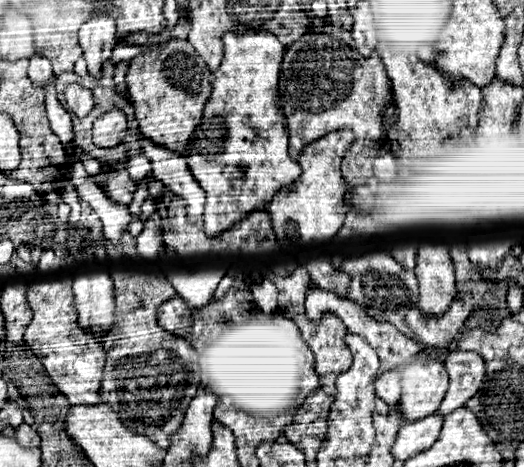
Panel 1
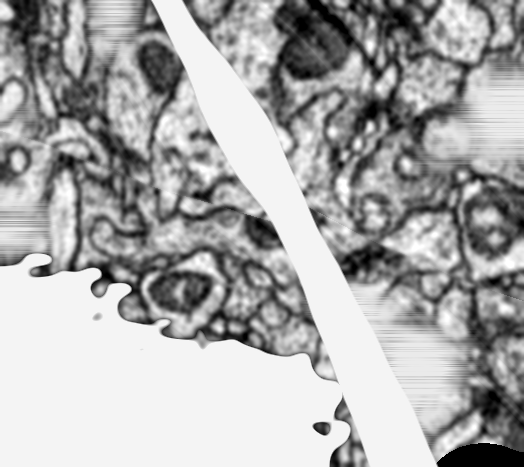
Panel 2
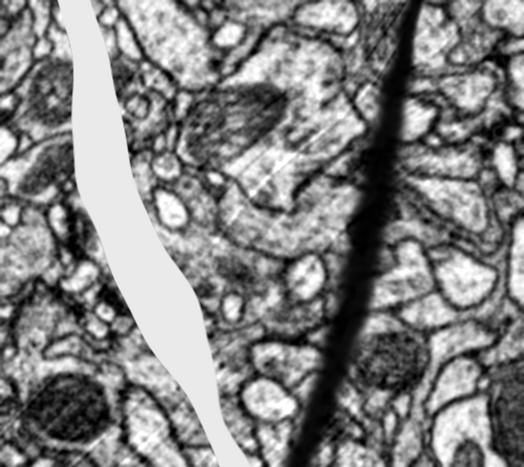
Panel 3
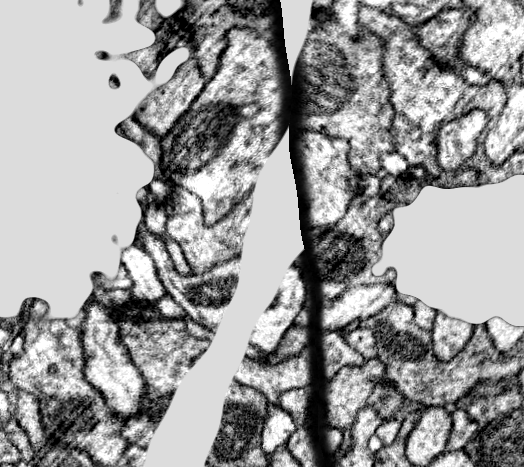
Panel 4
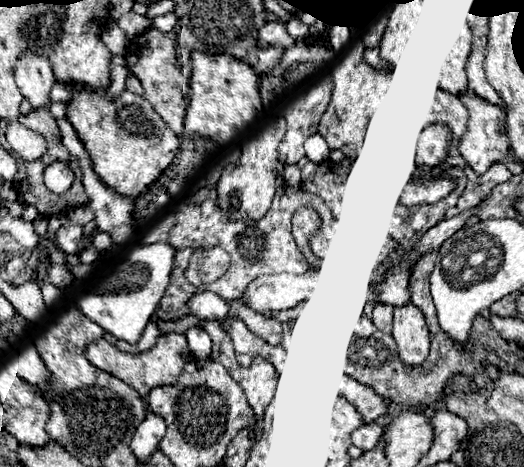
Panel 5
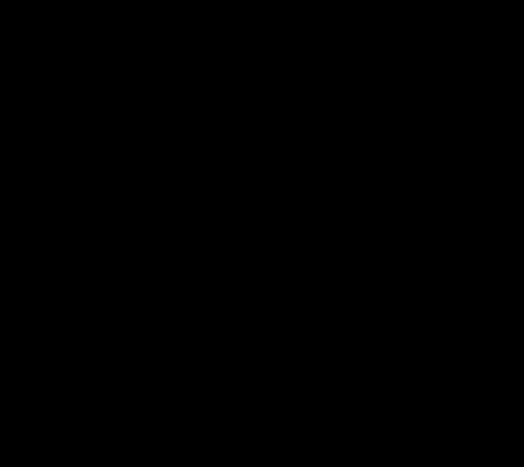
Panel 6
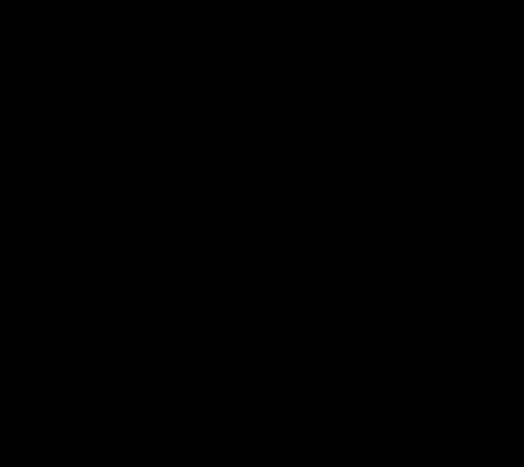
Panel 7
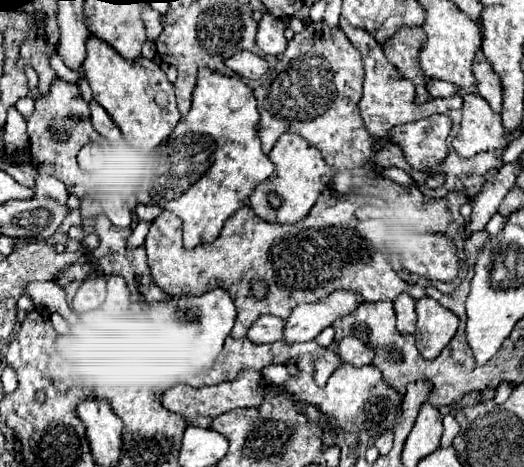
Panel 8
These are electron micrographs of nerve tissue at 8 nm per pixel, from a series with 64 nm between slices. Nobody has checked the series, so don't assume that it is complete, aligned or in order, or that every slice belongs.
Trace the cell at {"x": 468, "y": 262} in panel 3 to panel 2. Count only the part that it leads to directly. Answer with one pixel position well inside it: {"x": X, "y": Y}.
{"x": 454, "y": 312}

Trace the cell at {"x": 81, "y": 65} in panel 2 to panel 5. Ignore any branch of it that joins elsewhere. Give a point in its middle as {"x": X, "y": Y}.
{"x": 34, "y": 74}

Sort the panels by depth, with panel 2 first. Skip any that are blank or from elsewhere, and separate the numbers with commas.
2, 1, 5, 4, 8, 3

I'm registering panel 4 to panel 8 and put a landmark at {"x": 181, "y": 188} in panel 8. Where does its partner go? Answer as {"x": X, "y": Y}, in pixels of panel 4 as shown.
{"x": 195, "y": 167}

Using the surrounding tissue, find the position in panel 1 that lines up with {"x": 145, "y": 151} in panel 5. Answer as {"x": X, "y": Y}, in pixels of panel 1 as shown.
{"x": 181, "y": 95}

